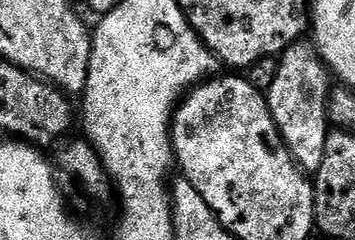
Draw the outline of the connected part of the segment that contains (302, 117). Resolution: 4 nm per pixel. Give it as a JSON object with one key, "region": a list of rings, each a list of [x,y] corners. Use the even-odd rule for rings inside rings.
{"region":[[[308,41],[290,45],[277,63],[280,64],[272,75],[272,84],[266,87],[268,108],[296,164],[305,173],[315,173],[322,169],[322,157],[326,157],[326,137],[330,130],[328,92],[334,86],[333,76],[315,46]]]}

